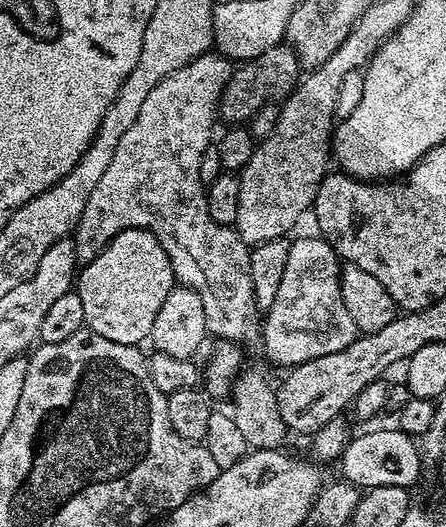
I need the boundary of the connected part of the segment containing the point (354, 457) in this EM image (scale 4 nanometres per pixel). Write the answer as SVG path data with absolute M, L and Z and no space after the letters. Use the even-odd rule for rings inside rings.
M399 429L392 431L368 431L365 435L349 438L346 449L340 455L338 466L347 482L355 487L367 489L382 485L398 485L399 487L415 488L420 479L422 464L420 448L413 436Z

